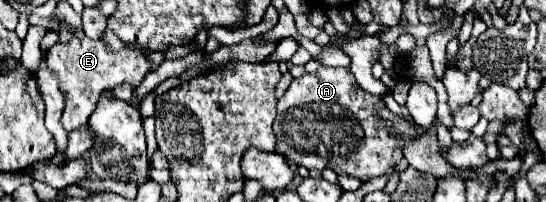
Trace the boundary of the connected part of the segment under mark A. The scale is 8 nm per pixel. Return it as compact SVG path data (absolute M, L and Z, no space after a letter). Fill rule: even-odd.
M321 67L315 73L305 73L303 77L293 79L277 103L275 149L287 163L317 171L333 169L337 175L349 175L359 181L369 181L371 177L389 173L403 159L403 147L425 135L427 129L415 127L413 121L391 113L381 97L363 91L349 67Z

